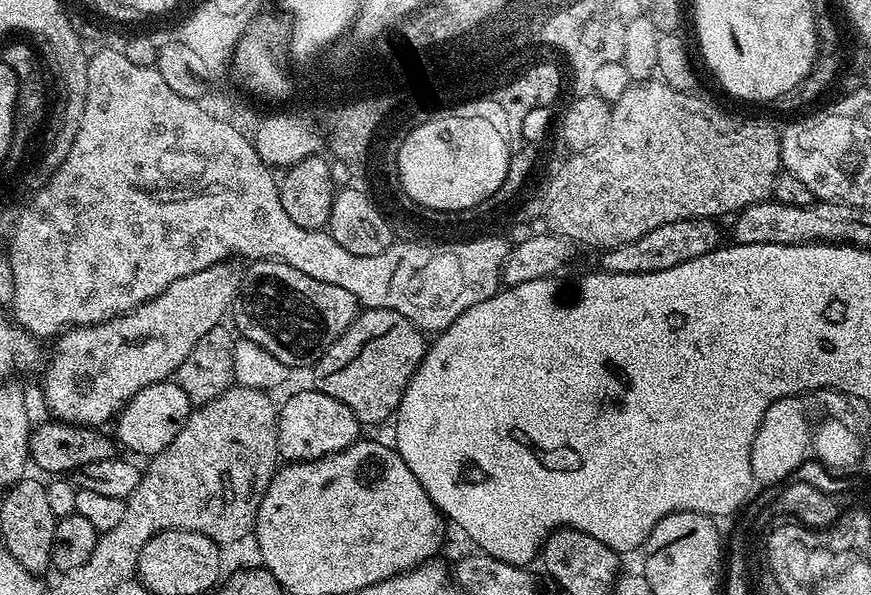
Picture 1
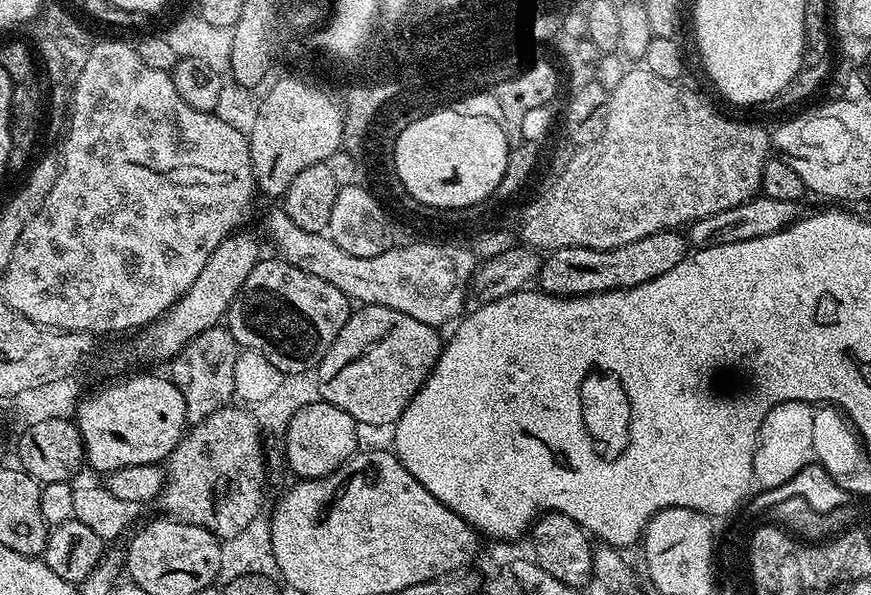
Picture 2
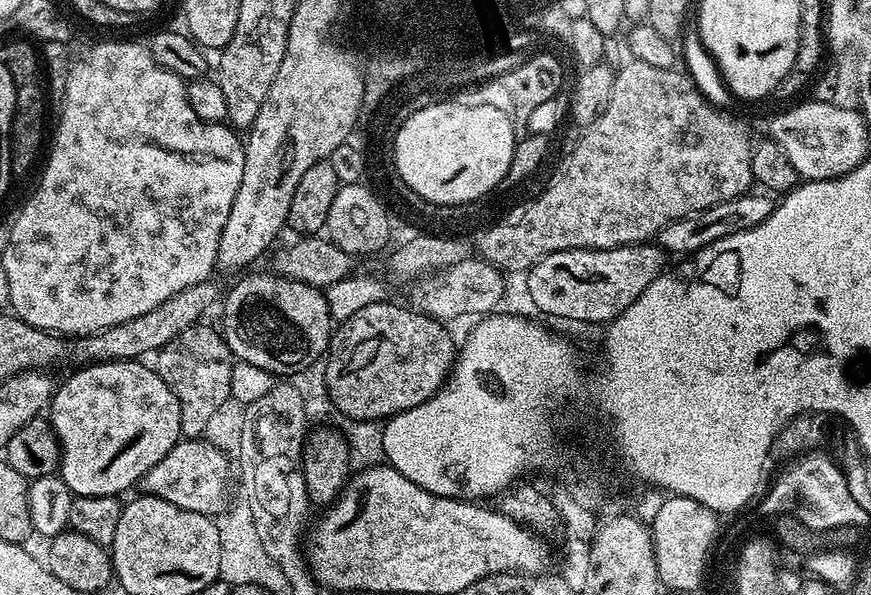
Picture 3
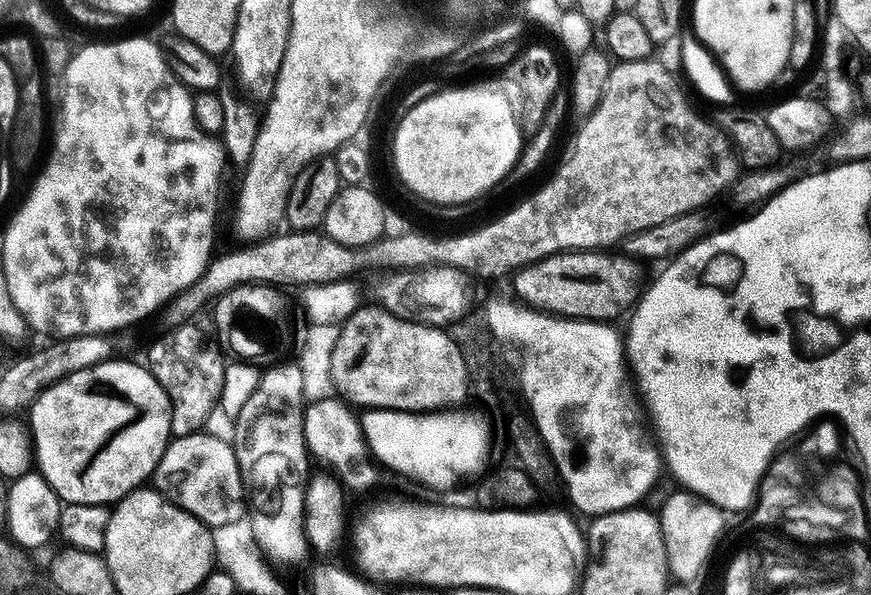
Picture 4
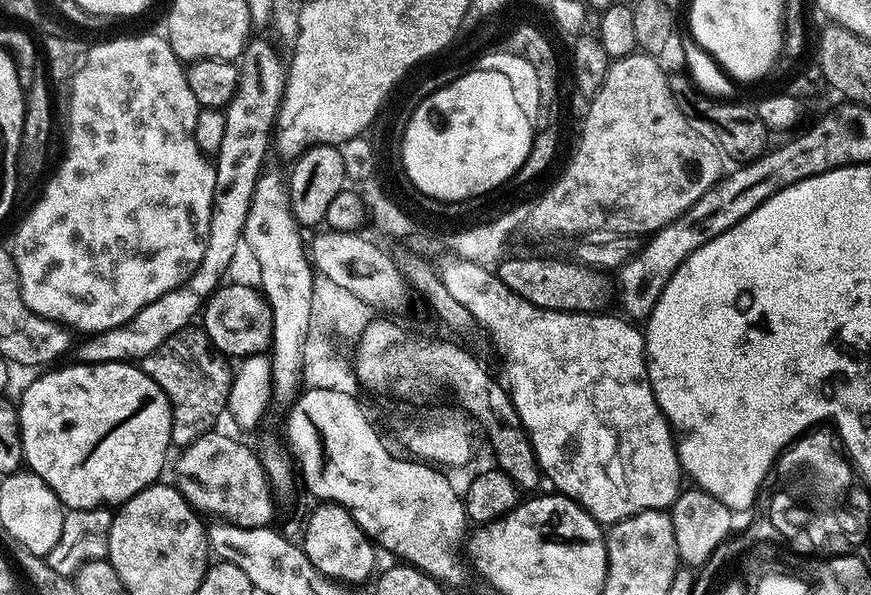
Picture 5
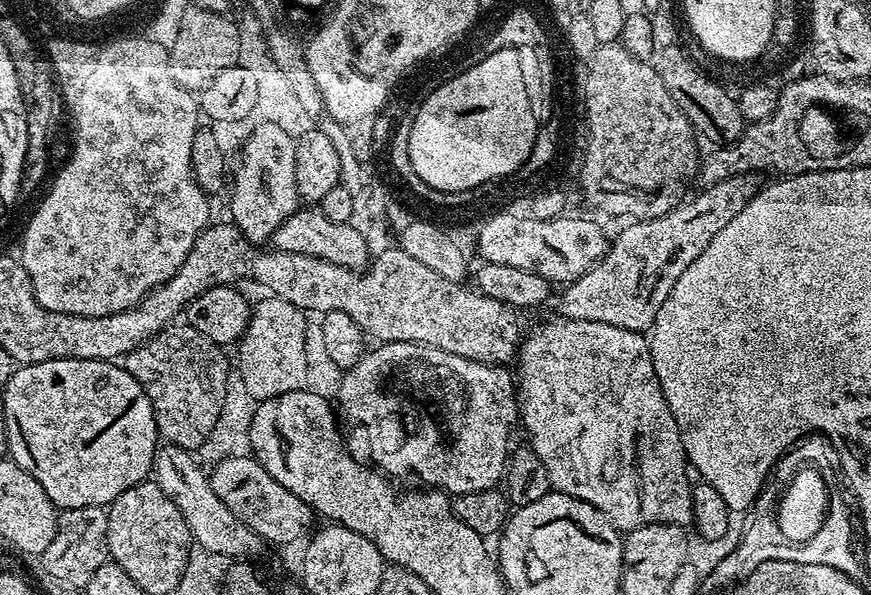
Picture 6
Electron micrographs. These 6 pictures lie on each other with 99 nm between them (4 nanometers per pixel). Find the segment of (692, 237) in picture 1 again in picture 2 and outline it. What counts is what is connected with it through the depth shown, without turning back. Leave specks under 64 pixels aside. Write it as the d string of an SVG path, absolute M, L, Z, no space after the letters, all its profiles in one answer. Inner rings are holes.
M676 230L646 234L638 242L617 248L558 248L541 263L538 284L551 296L589 296L615 288L633 288L666 274L666 270L674 270L689 252L685 237Z

